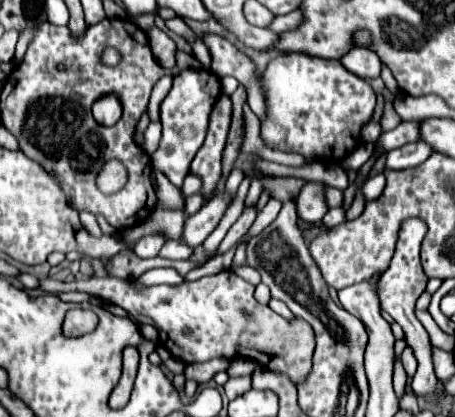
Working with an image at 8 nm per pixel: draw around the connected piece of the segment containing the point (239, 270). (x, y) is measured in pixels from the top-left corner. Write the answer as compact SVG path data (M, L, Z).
M232 265L230 270L233 270L235 274L241 276L254 286L257 286L261 282L261 275L259 274L259 271L255 270L255 268L251 268L249 265L245 265L243 267Z

